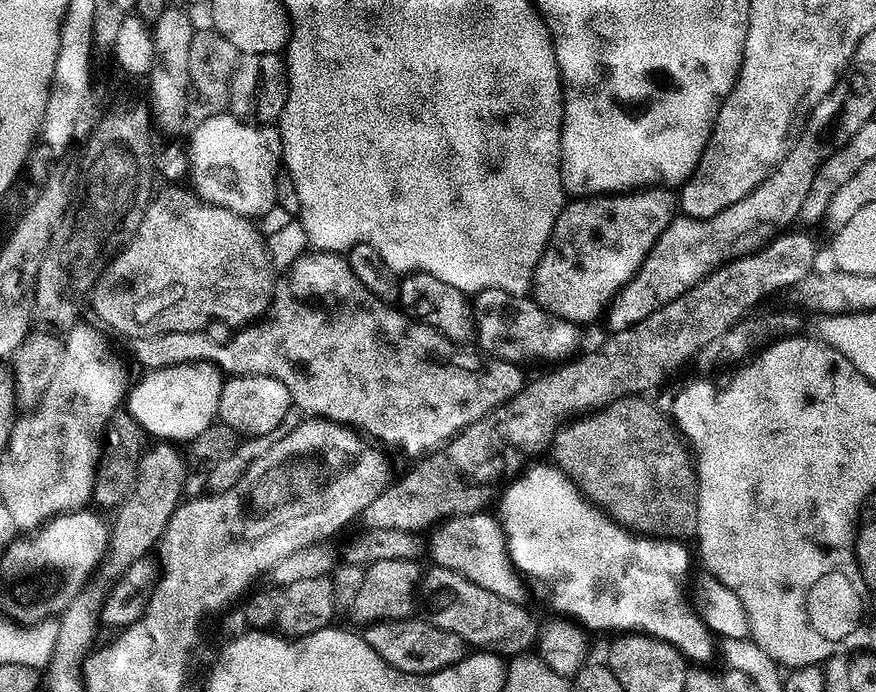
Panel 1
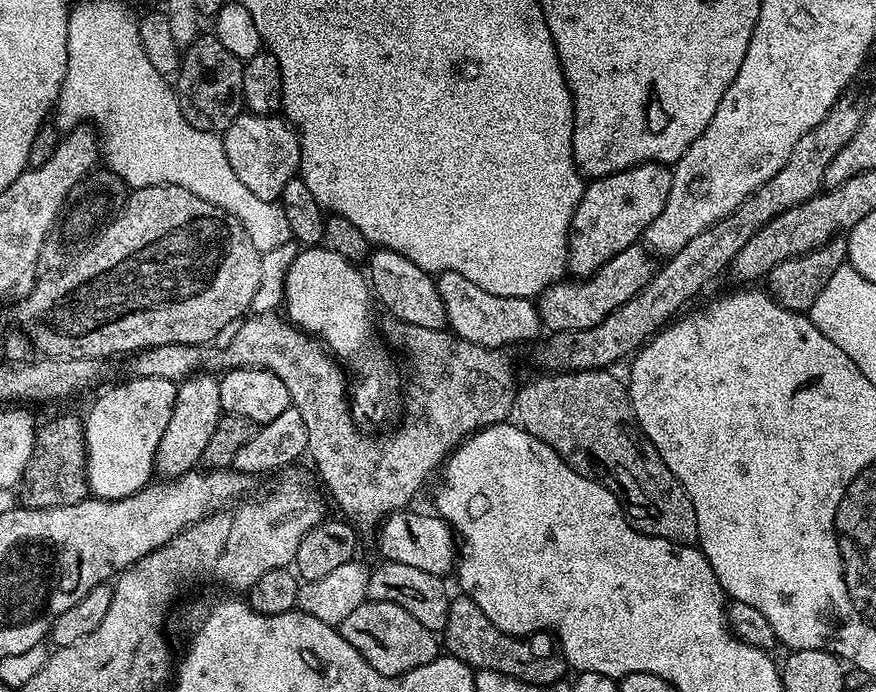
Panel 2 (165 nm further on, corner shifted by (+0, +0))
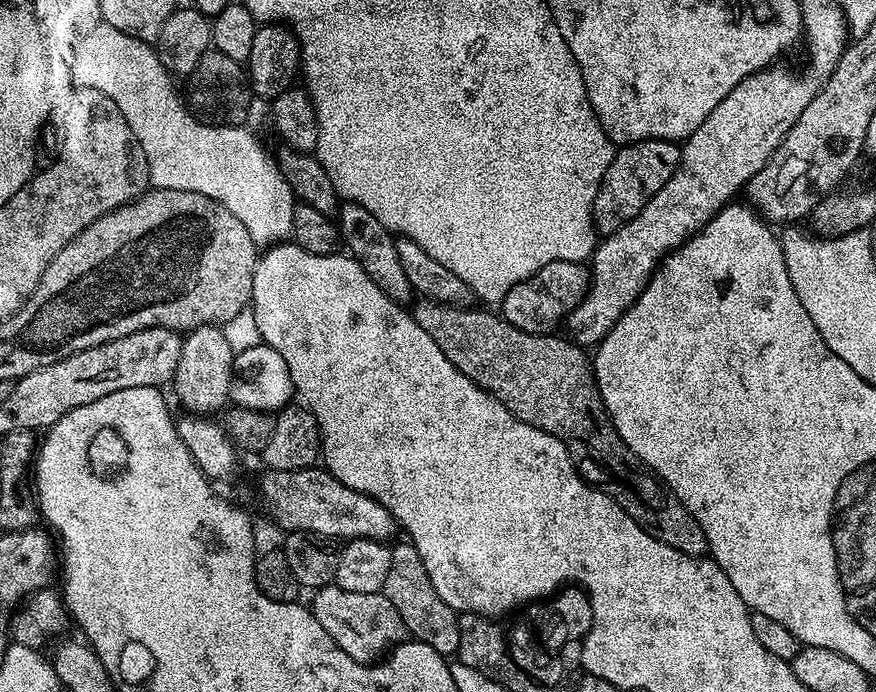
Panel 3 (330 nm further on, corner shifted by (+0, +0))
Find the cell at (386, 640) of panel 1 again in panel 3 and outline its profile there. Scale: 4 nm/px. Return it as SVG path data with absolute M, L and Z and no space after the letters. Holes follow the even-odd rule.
M329 586L315 589L311 596L310 610L314 618L318 618L318 626L322 626L322 630L326 630L326 634L330 634L332 641L346 654L350 654L350 658L361 662L371 661L405 639L402 618L398 610L394 610L392 603L384 597L383 591L354 594L350 590Z

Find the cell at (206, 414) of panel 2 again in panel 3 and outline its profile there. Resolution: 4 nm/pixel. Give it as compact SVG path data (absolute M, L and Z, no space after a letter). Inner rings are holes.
M207 324L193 328L184 336L182 358L178 358L178 370L174 377L177 398L200 414L212 414L215 408L223 409L230 400L228 391L232 381L233 355L230 342L226 342L223 327Z

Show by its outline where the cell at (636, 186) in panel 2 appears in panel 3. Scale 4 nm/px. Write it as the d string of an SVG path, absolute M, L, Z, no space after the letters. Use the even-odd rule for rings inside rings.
M640 140L636 144L625 144L617 151L612 165L606 170L592 211L592 219L601 233L613 232L630 222L630 218L646 206L648 199L666 186L680 164L680 149L681 145L671 140Z

